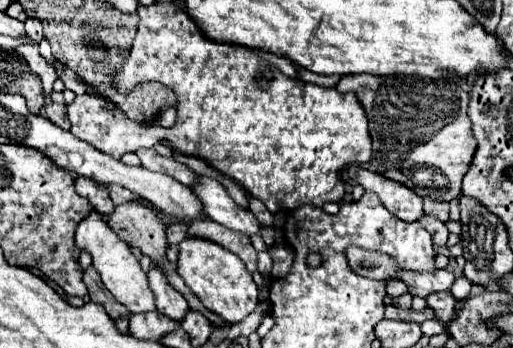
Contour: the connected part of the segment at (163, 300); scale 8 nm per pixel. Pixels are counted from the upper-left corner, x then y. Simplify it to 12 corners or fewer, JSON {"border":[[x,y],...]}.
{"border":[[161,268],[147,272],[157,312],[183,320],[189,306]]}

